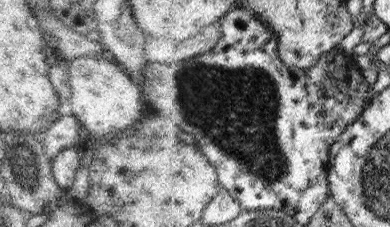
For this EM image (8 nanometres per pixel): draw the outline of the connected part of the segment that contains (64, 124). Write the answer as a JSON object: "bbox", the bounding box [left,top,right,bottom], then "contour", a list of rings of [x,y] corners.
{"bbox":[42,114,85,161],"contour":[[[73,114],[61,115],[42,135],[44,153],[51,161],[64,148],[80,147],[85,132],[80,120]]]}

